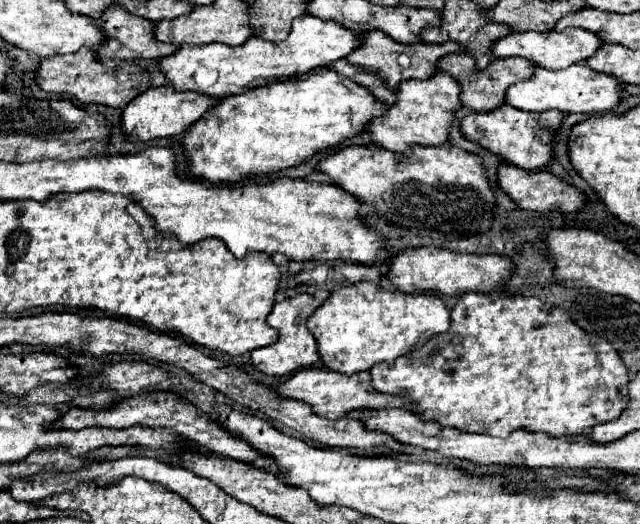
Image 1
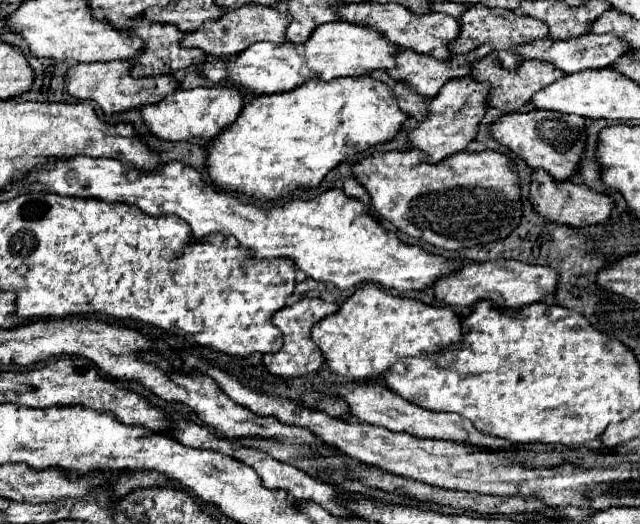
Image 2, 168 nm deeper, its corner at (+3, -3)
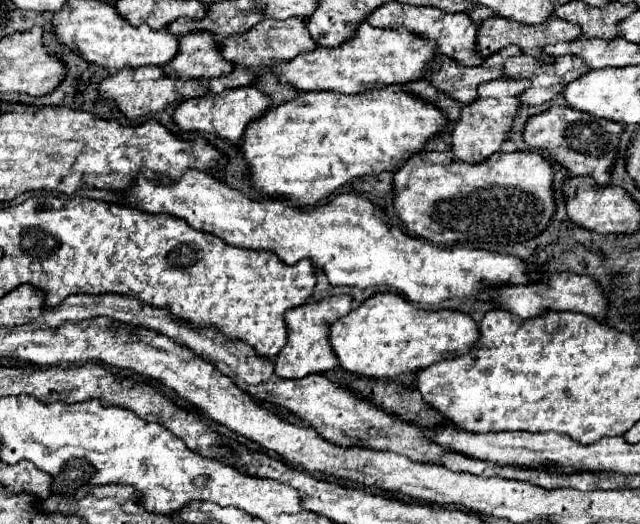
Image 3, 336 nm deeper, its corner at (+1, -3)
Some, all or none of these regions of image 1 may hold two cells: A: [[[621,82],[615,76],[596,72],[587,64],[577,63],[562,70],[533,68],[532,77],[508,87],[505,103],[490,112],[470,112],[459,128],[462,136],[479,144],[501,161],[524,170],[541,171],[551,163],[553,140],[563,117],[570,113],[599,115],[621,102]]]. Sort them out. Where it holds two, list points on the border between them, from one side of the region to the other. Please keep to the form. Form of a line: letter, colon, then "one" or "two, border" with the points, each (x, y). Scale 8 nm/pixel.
A: two, border (505, 103), (527, 111), (558, 109), (565, 114)

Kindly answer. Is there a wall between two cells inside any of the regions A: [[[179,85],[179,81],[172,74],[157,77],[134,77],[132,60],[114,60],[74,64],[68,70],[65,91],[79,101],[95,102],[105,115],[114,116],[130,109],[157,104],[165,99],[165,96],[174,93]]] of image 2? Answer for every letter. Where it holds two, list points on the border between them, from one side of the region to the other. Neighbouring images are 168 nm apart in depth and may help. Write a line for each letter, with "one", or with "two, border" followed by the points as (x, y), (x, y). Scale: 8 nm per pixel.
A: one

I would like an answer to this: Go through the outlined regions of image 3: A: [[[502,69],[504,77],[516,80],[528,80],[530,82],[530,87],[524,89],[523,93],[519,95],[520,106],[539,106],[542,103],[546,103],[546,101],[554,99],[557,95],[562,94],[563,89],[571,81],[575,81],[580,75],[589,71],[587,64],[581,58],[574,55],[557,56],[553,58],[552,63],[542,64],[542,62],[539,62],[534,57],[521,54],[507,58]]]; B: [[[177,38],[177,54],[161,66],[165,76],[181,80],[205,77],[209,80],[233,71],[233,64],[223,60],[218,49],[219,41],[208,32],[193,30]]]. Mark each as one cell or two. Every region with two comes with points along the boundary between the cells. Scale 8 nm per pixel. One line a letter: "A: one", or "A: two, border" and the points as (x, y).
A: one
B: one

